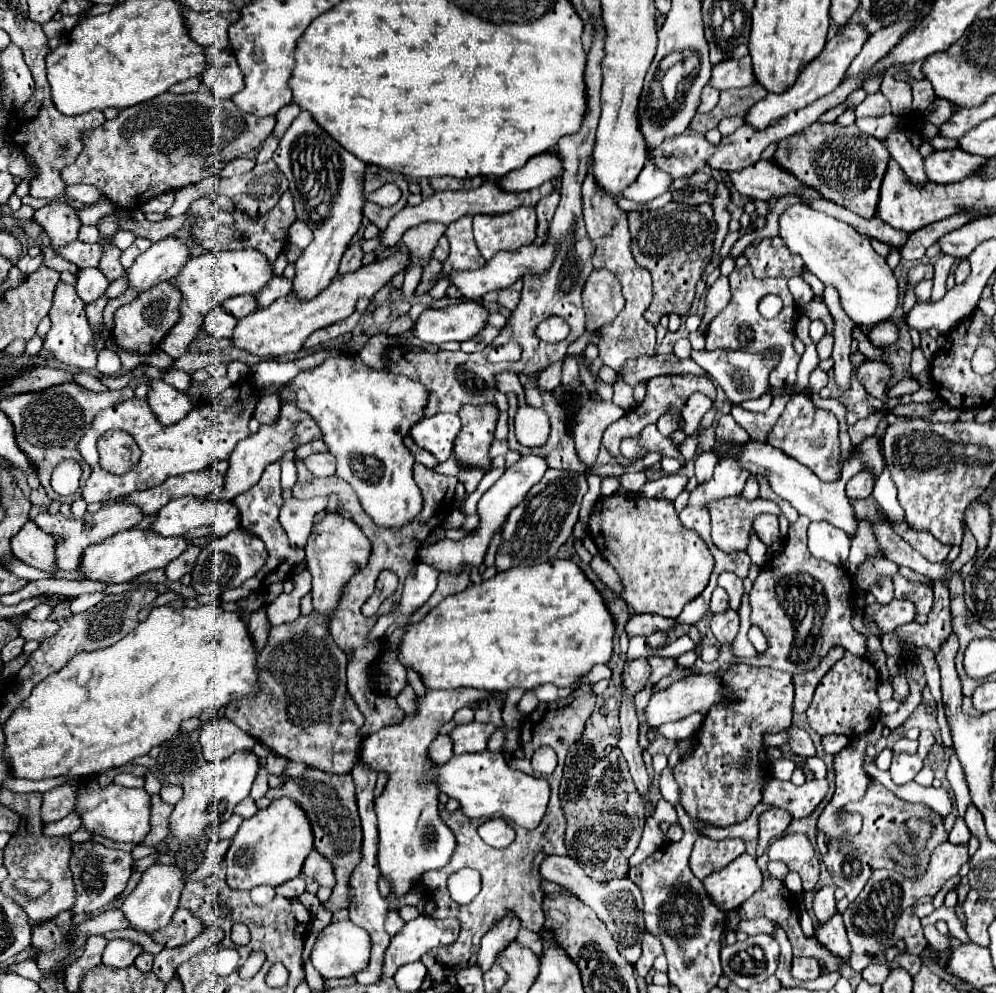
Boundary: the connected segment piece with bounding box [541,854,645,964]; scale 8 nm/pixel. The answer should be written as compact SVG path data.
M551 854L541 862L541 876L549 882L555 882L567 890L571 890L577 898L581 898L581 902L585 902L587 906L591 906L595 910L595 914L599 916L599 920L607 926L607 930L611 932L613 940L617 942L617 948L621 952L621 956L625 956L627 962L635 964L641 956L641 938L645 934L645 920L641 914L641 906L643 906L643 898L641 898L641 890L637 888L635 882L621 878L621 880L611 880L607 886L593 882L583 868L573 862L573 858L569 856L557 856Z

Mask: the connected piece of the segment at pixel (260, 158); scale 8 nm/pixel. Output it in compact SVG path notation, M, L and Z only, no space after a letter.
M271 134L265 142L263 142L263 146L261 146L261 150L259 150L259 154L257 154L257 162L265 162L265 160L271 160L271 156L275 154L275 150L277 150L277 146L279 146L279 138L275 136L275 134Z

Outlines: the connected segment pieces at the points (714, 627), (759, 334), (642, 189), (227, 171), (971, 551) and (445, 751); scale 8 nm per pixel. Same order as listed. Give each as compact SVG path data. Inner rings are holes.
M727 610L725 614L711 616L711 632L719 640L719 644L733 644L739 632L739 612Z
M743 266L743 268L735 268L729 274L729 284L731 284L731 302L709 324L707 334L705 334L705 340L707 340L705 346L709 350L727 348L727 350L743 350L743 352L763 352L763 348L767 348L767 350L777 348L779 350L779 364L771 370L771 386L775 390L783 390L787 386L793 386L797 366L801 360L801 356L793 348L795 324L799 320L799 310L797 310L799 306L793 302L793 296L789 294L787 280L785 278L763 278L763 280L759 280L753 276L751 266ZM765 294L777 294L783 300L783 310L773 320L765 320L757 310L757 304Z
M647 162L637 182L633 182L633 186L629 186L629 190L625 190L623 196L635 202L647 202L669 192L671 186L673 186L671 174L667 174L665 170L659 170L653 162Z
M239 156L239 158L231 160L231 162L221 170L221 176L235 176L235 174L243 174L243 172L249 172L253 166L255 166L255 160L245 158L245 156Z
M963 524L963 530L965 530L965 534L963 534L963 542L961 542L961 554L957 556L957 560L951 564L951 572L957 572L957 570L961 570L969 560L973 560L973 556L975 556L975 552L977 552L977 542L975 542L975 538L973 538L973 534L967 530L967 524Z
M449 734L445 736L437 736L433 740L433 746L429 746L429 756L433 758L433 762L437 762L439 766L445 764L451 756L453 756L453 740Z

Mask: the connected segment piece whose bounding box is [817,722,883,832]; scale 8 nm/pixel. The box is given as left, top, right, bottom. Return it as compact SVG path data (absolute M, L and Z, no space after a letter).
M878 722L869 734L863 734L849 746L845 746L841 752L833 758L833 770L835 770L835 794L831 802L825 806L817 820L817 832L833 832L833 824L837 820L837 810L853 800L863 800L871 776L865 772L865 750L867 744L877 744L881 738L883 724Z

